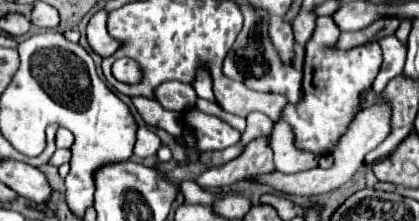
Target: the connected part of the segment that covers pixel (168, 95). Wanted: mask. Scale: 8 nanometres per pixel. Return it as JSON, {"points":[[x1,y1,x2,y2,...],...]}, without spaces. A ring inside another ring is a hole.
{"points":[[164,82,156,88,156,100,166,108,166,110,176,110,184,112,192,108,198,100,194,88,184,82]]}

